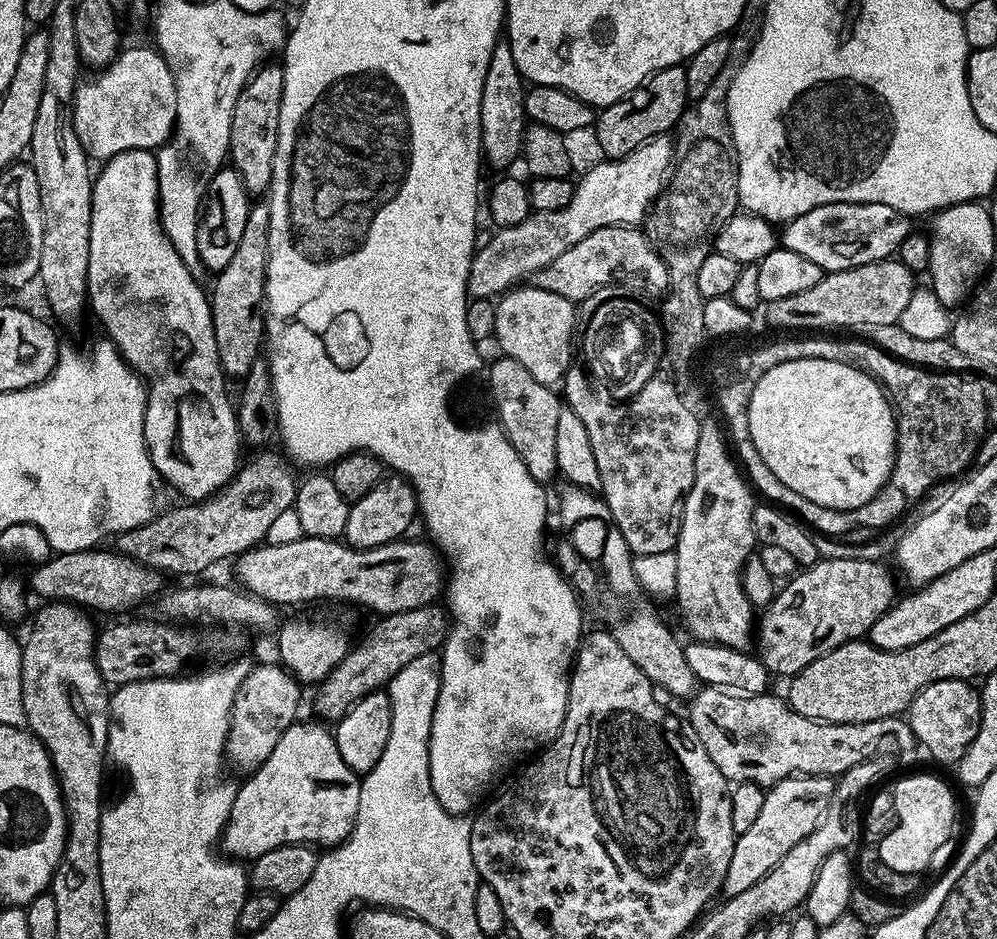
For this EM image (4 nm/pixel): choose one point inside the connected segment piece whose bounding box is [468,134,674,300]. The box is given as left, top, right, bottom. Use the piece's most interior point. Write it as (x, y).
(617, 192)

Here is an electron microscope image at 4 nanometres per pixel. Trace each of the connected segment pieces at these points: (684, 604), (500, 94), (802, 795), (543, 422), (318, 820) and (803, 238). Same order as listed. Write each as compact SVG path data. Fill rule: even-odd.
M705 419L700 425L698 450L694 450L694 486L684 497L684 517L680 527L680 537L674 549L678 562L678 582L674 603L684 615L684 624L695 639L715 641L731 648L748 650L754 644L754 609L746 590L742 590L742 566L753 555L757 547L756 531L752 515L757 506L753 489L743 471L738 467L733 453L728 453L729 441L719 423Z
M507 39L496 41L494 50L490 54L490 66L486 66L486 82L482 82L482 106L480 107L480 147L485 161L488 160L496 170L508 170L515 160L521 159L524 150L524 130L526 117L524 114L524 93L526 81L520 75L518 66L514 62L514 54L510 50Z
M803 774L788 776L771 785L764 793L762 811L758 814L757 826L739 833L736 837L734 854L730 858L730 870L726 870L723 895L730 897L734 894L742 894L742 890L750 890L750 886L754 886L754 882L758 882L771 868L778 866L778 862L782 862L786 850L794 850L794 846L798 846L798 842L805 840L820 824L820 819L824 817L824 811L828 808L834 789L836 789L836 780L833 777L805 776ZM759 829L763 829L772 836L792 837L781 844L772 838L762 840L758 834Z
M501 355L488 368L488 384L492 387L492 400L496 403L498 423L508 435L508 441L518 450L518 458L530 470L535 480L548 482L557 475L558 449L554 437L558 434L558 414L562 400L549 385L538 382L526 366L508 355Z
M323 723L320 724L291 724L274 746L274 750L271 750L270 756L247 777L249 780L245 784L241 783L237 787L222 833L222 848L229 857L251 862L266 854L266 850L274 850L283 844L335 846L351 834L358 814L361 777L352 772L346 762L342 762L335 735L329 729L327 732Z
M830 202L814 206L801 216L783 225L783 247L810 258L825 273L841 272L875 260L889 259L899 249L903 240L913 231L909 217L882 202Z

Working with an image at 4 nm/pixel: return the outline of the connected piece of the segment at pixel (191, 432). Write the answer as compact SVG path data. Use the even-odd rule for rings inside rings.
M125 147L123 149L124 152L116 152L113 151L111 155L109 155L106 163L103 165L104 168L99 173L98 171L95 173L93 182L92 182L92 213L90 214L90 238L88 239L88 304L90 305L90 312L92 308L92 312L94 315L100 319L100 324L105 328L107 339L111 340L113 344L115 344L116 349L124 355L124 360L127 361L132 368L135 368L137 372L140 373L141 377L146 381L146 387L148 390L148 405L146 406L146 414L144 415L144 444L148 448L148 456L152 459L152 467L156 469L159 479L161 481L164 480L168 484L173 484L174 487L177 488L178 491L184 495L183 499L188 502L199 502L202 500L207 500L209 496L217 493L223 488L225 485L228 485L233 480L233 476L236 475L238 469L242 464L242 457L240 458L240 446L242 447L242 439L240 435L239 426L236 421L236 411L237 409L234 407L234 400L231 396L228 397L228 388L224 383L226 383L226 377L224 374L224 367L220 365L220 359L218 358L218 346L214 342L214 326L212 325L212 306L210 303L210 296L207 291L204 292L200 289L200 284L195 280L192 275L194 275L193 269L190 269L186 266L186 262L184 259L180 257L178 254L178 250L174 250L174 246L170 242L170 238L164 233L164 225L160 222L160 179L156 177L158 174L158 166L156 165L156 157L157 153L155 151L149 150L147 148L129 148Z

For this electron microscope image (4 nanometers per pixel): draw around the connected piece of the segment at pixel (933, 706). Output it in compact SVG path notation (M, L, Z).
M943 680L926 686L908 708L906 719L917 745L921 744L940 764L955 765L966 754L980 721L980 694L967 680Z

